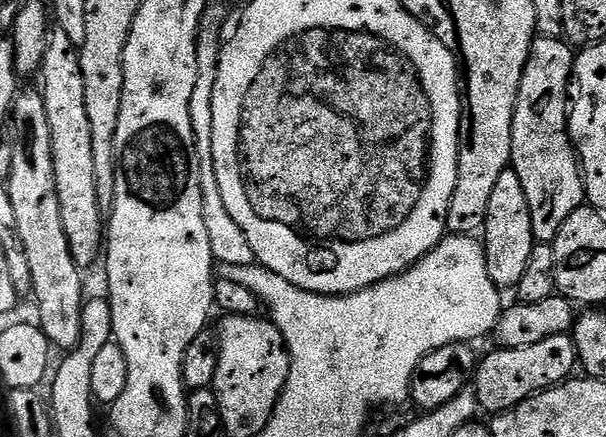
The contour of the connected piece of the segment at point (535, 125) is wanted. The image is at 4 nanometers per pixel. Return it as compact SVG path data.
M537 36L534 37L529 55L527 56L527 64L523 72L523 80L519 84L519 96L515 104L515 116L513 117L513 127L511 128L511 152L513 153L513 161L511 168L519 176L520 182L523 184L523 196L527 196L527 208L531 208L531 228L533 229L533 237L538 243L552 244L559 236L559 228L563 228L563 224L567 220L567 216L571 216L571 212L578 210L586 201L585 196L585 180L581 176L581 167L577 157L576 150L573 149L573 142L569 139L569 112L571 109L571 79L575 74L575 50L568 41L562 40L560 37L548 38Z

